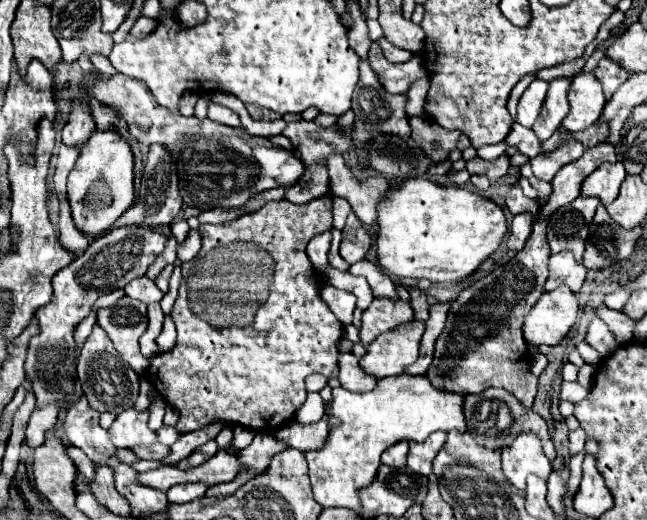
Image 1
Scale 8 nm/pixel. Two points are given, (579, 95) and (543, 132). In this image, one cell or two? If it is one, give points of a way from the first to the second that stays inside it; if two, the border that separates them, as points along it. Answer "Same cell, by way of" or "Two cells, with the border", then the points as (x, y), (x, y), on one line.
Two cells, with the border (562, 129), (562, 120), (564, 120), (564, 118), (568, 115), (569, 112), (568, 92), (570, 91), (573, 79), (575, 79), (575, 75)

